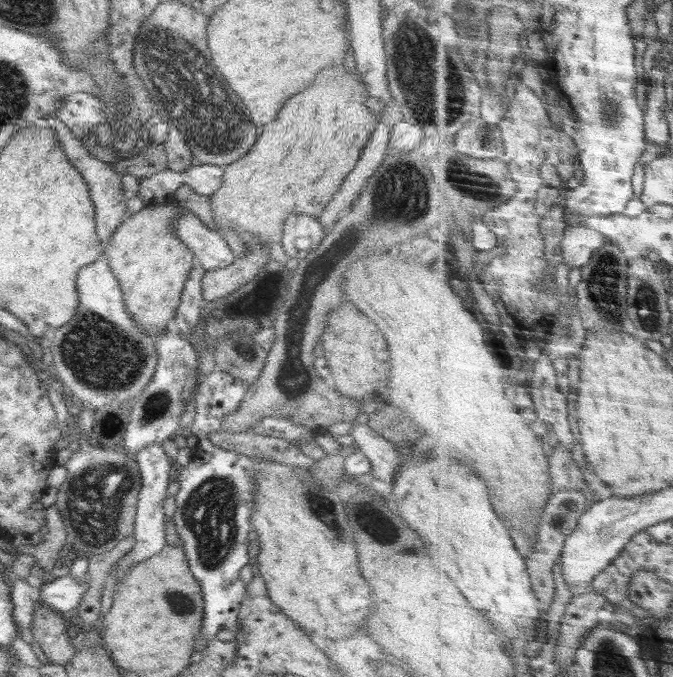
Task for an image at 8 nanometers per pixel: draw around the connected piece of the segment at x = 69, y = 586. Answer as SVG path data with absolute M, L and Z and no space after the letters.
M89 574L76 581L71 575L55 578L53 582L46 583L39 588L35 598L43 606L49 606L62 614L69 614L79 606L89 583Z

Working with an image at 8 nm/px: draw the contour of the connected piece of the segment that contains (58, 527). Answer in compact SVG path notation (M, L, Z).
M56 505L41 508L45 513L45 530L42 533L42 542L37 545L28 545L25 541L17 543L15 554L30 555L46 573L55 568L59 561L60 550L68 542L66 522L61 517Z

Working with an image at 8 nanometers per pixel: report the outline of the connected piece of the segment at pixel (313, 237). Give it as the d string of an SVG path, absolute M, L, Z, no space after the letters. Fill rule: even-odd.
M291 214L283 222L281 246L289 257L304 258L326 238L324 226L311 216Z

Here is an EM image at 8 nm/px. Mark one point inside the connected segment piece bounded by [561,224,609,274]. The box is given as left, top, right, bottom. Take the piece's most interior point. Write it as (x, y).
(580, 243)

